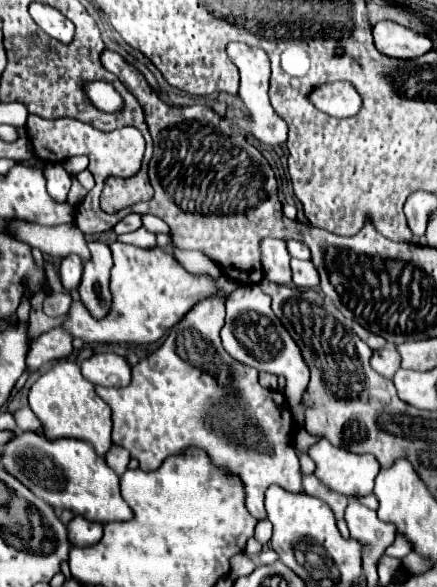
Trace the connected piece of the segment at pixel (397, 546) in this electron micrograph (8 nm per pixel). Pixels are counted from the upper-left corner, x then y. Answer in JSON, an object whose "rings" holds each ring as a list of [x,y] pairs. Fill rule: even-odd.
{"rings":[[[398,535],[396,541],[386,549],[386,555],[390,555],[390,557],[398,557],[398,559],[406,557],[408,553],[410,553],[410,543],[406,543],[406,539],[402,539],[402,535]]]}

